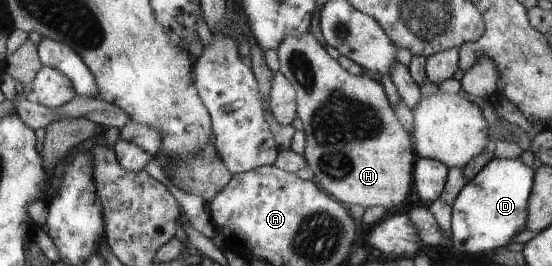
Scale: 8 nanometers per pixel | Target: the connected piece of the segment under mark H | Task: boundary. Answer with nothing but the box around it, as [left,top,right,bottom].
[276,32,414,210]

